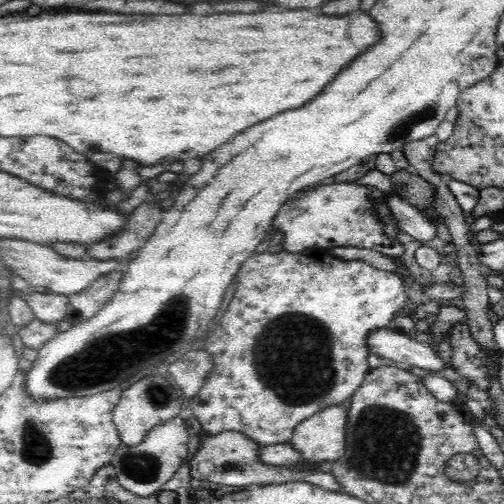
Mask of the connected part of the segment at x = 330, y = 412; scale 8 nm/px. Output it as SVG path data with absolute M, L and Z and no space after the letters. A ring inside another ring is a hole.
M347 402L328 406L296 426L289 443L301 454L302 461L334 462L344 456L348 409Z

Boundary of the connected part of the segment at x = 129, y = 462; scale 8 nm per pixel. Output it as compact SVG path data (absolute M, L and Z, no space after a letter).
M174 417L162 425L155 426L146 434L146 438L140 444L136 444L136 446L122 444L111 461L114 471L116 471L117 481L125 490L140 497L159 493L162 486L171 480L186 462L188 442L189 434L184 419Z

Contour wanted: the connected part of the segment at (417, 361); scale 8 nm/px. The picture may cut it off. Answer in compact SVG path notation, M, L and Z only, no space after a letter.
M394 328L378 329L368 336L366 342L371 353L396 362L404 362L406 367L418 366L432 372L445 369L449 373L449 364L438 356L434 346L416 341L407 333Z

